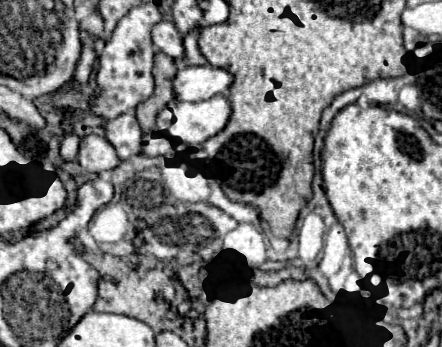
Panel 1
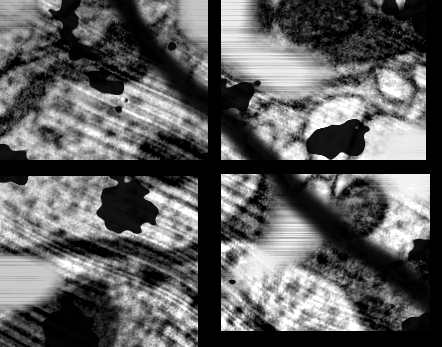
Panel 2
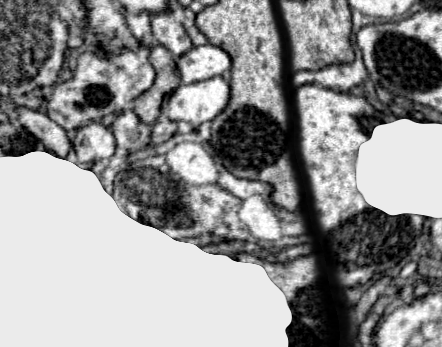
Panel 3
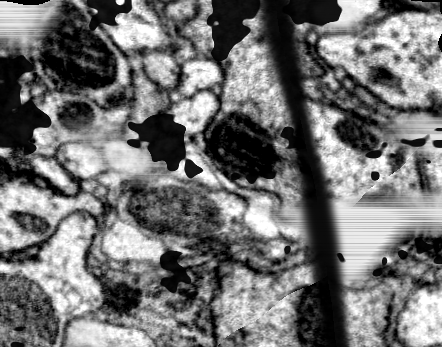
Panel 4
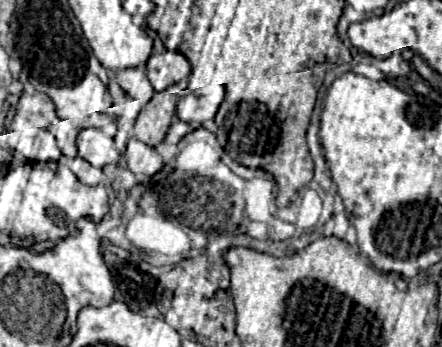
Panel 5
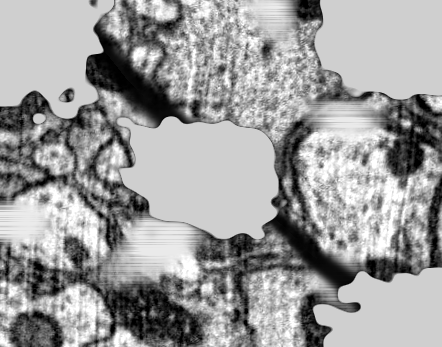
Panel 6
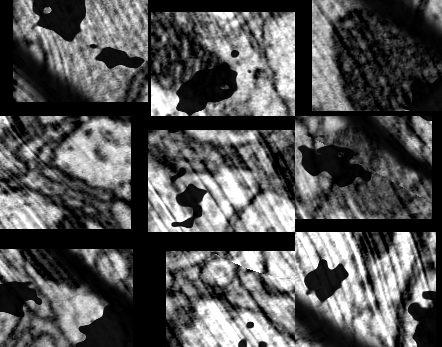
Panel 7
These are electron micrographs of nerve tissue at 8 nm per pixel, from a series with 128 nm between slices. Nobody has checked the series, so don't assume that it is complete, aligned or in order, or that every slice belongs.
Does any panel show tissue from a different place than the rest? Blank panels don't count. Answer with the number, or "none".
2

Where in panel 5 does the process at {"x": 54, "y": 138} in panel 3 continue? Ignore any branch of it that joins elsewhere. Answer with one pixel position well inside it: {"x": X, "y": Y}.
{"x": 88, "y": 175}

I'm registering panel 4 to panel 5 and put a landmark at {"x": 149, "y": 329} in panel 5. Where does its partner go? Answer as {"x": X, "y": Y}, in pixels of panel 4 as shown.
{"x": 135, "y": 340}

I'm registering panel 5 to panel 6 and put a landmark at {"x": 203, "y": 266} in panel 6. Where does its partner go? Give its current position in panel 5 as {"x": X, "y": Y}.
{"x": 199, "y": 240}

